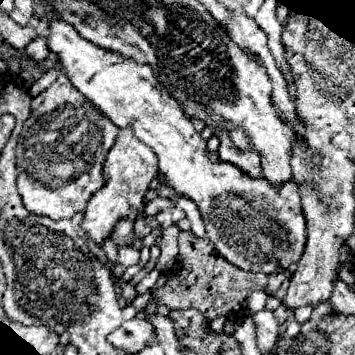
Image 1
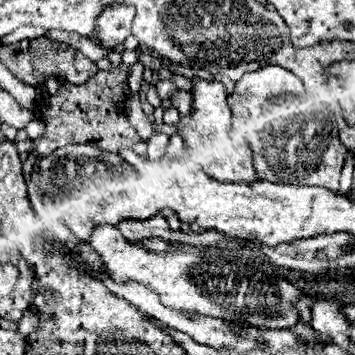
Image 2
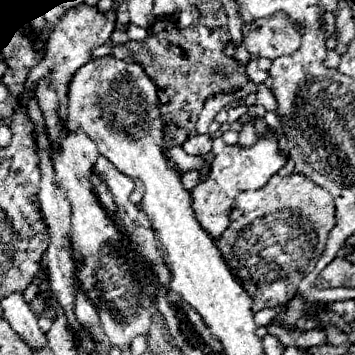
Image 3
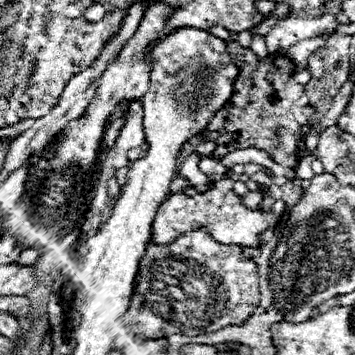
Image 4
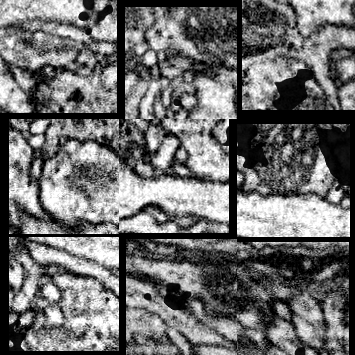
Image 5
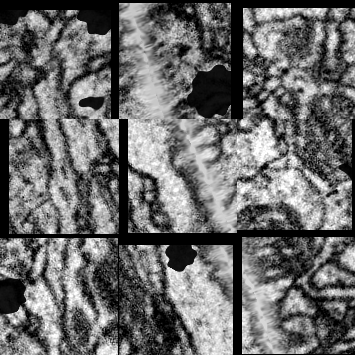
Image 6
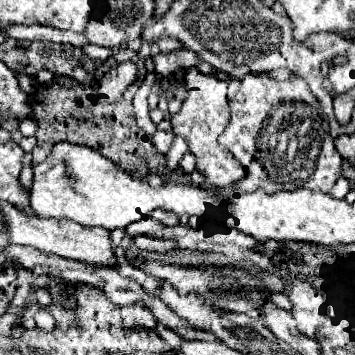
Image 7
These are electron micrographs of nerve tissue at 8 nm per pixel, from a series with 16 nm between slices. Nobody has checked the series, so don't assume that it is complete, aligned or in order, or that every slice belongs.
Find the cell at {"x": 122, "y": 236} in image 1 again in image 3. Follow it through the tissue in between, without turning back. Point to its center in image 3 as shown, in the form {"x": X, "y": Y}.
{"x": 248, "y": 136}

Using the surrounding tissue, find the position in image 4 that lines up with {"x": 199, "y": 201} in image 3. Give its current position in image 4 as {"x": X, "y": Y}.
{"x": 171, "y": 205}

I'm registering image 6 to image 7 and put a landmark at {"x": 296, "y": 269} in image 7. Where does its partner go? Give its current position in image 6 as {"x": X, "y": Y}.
{"x": 159, "y": 340}

